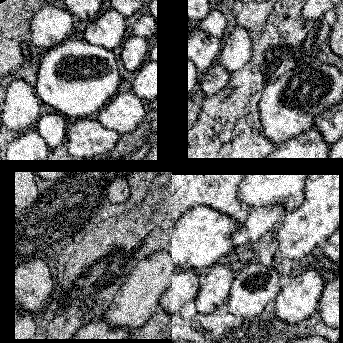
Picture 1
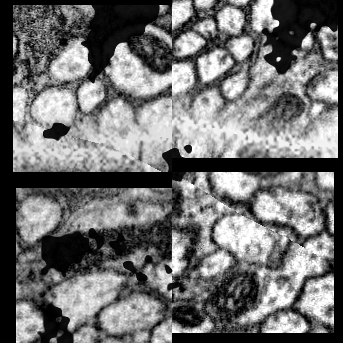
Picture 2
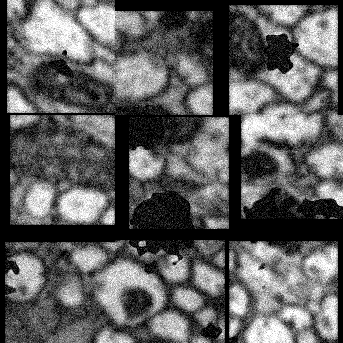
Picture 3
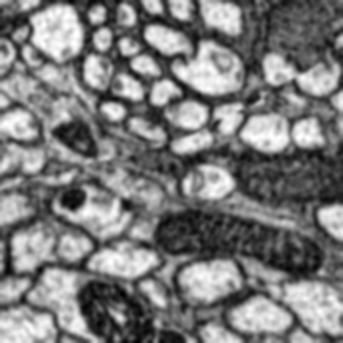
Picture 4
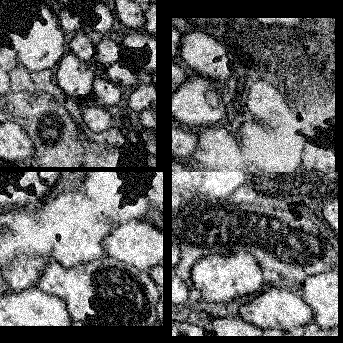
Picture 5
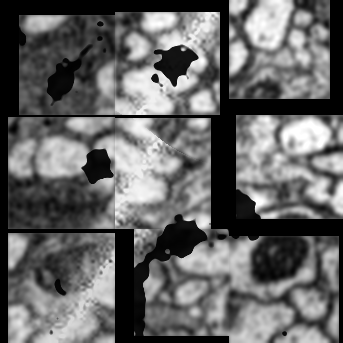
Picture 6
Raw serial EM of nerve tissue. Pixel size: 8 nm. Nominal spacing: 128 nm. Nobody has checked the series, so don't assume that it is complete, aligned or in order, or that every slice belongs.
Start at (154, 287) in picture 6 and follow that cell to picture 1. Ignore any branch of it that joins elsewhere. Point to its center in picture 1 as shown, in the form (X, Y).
(201, 238)

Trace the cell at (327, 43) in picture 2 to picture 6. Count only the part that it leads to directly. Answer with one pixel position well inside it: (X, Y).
(319, 32)

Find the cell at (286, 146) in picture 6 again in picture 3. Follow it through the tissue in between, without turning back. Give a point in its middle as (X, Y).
(323, 264)

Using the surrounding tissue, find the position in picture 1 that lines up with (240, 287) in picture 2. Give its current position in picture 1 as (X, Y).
(282, 241)

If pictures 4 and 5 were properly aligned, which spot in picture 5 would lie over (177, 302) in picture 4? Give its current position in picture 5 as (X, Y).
(182, 289)

